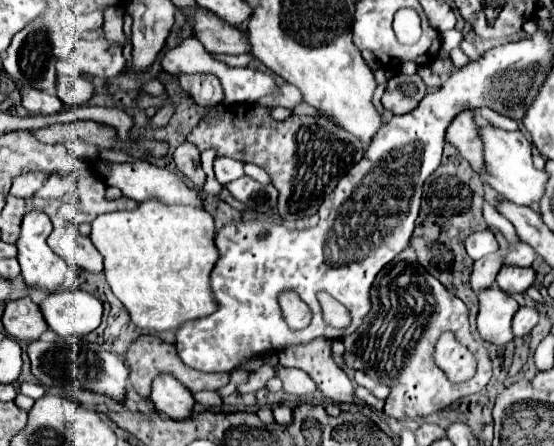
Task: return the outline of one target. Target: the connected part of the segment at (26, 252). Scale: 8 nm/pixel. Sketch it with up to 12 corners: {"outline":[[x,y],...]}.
{"outline":[[28,212],[16,248],[26,284],[52,292],[68,264],[46,244],[52,224]]}

